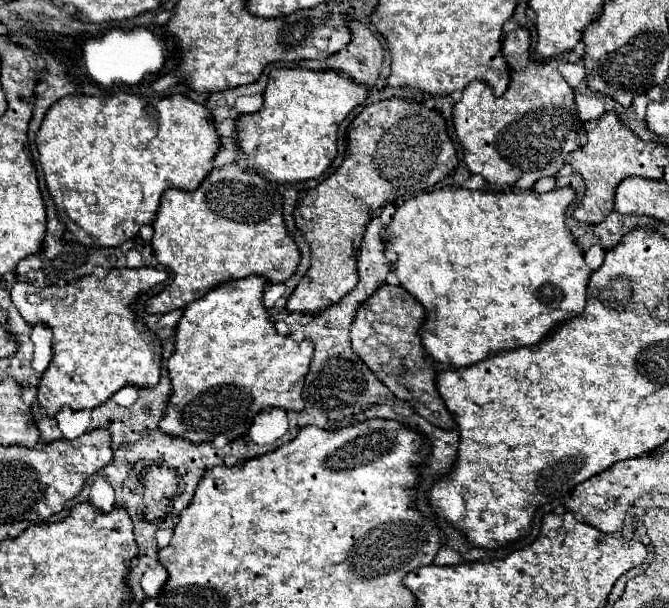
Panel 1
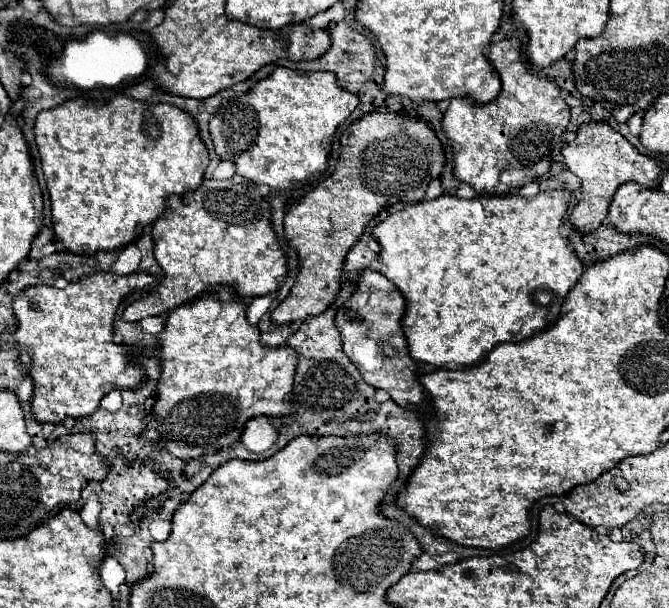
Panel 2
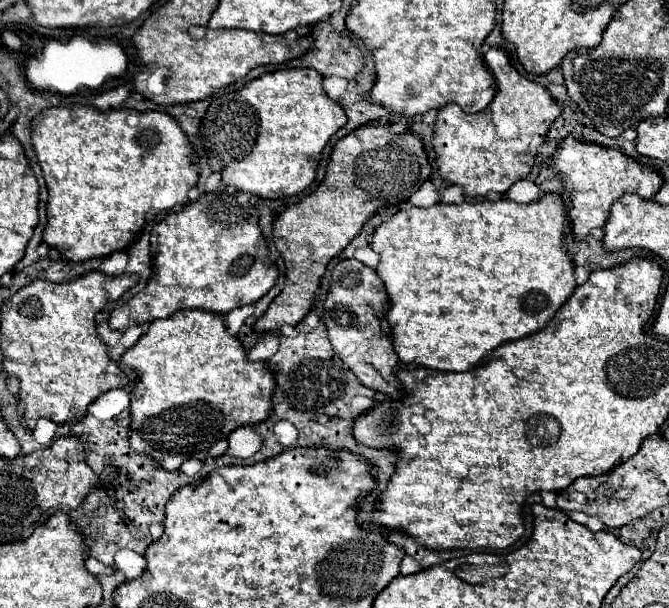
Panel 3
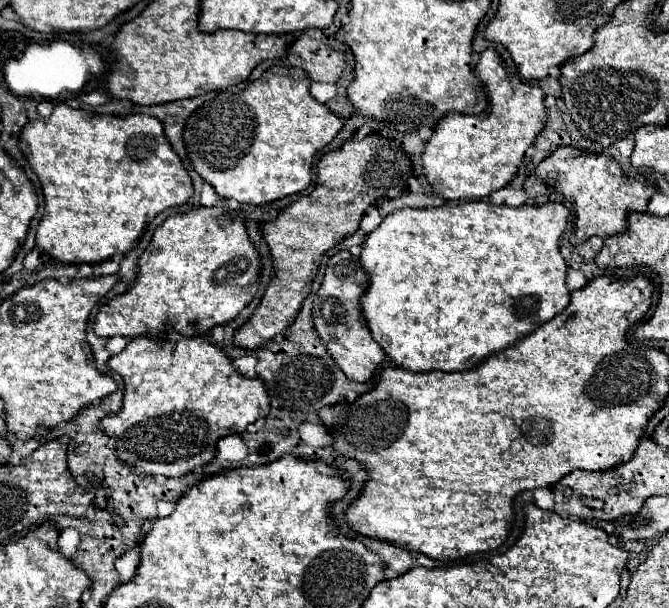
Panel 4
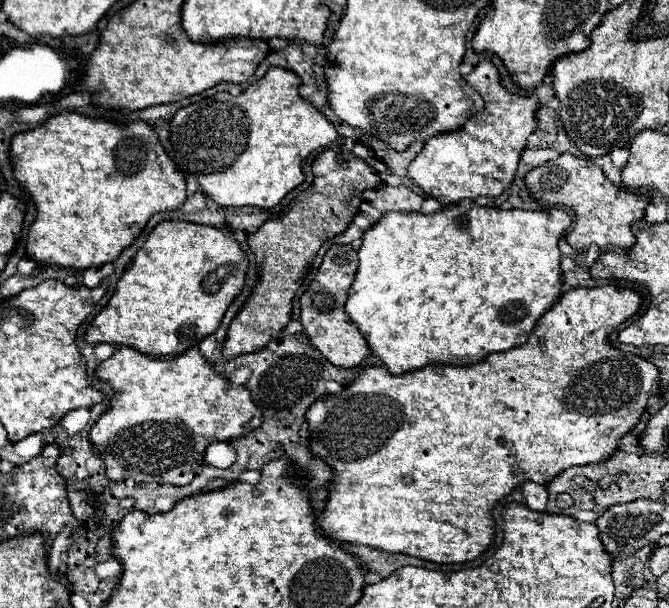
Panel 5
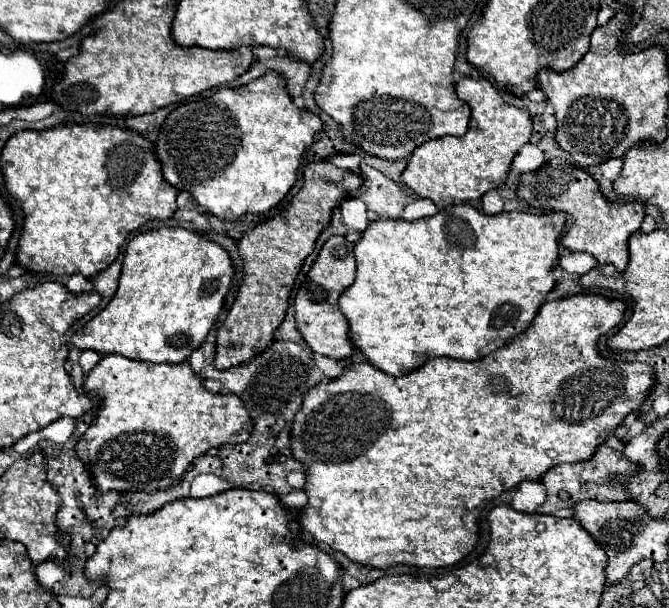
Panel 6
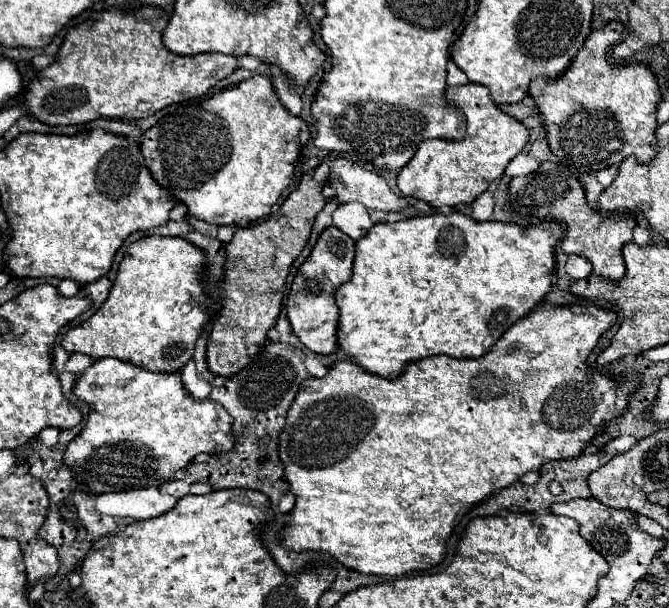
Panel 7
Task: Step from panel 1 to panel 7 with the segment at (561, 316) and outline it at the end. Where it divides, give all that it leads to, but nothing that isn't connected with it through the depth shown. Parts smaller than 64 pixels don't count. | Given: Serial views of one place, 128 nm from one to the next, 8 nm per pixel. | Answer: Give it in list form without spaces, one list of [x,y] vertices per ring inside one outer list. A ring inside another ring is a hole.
[[[452,212],[448,216],[432,214],[432,216],[416,216],[410,220],[400,220],[400,222],[384,222],[384,224],[374,224],[364,238],[356,242],[356,258],[354,258],[354,276],[342,284],[336,290],[336,304],[340,308],[340,328],[338,328],[338,344],[340,348],[350,354],[362,368],[366,368],[372,374],[380,374],[382,378],[398,378],[406,364],[414,360],[422,360],[428,356],[436,354],[448,354],[452,358],[480,358],[484,356],[496,340],[520,318],[528,316],[550,292],[552,288],[552,274],[554,274],[554,248],[560,240],[560,230],[562,226],[554,220],[550,222],[540,222],[534,226],[518,226],[512,222],[478,222],[472,216],[466,216],[462,212]]]

